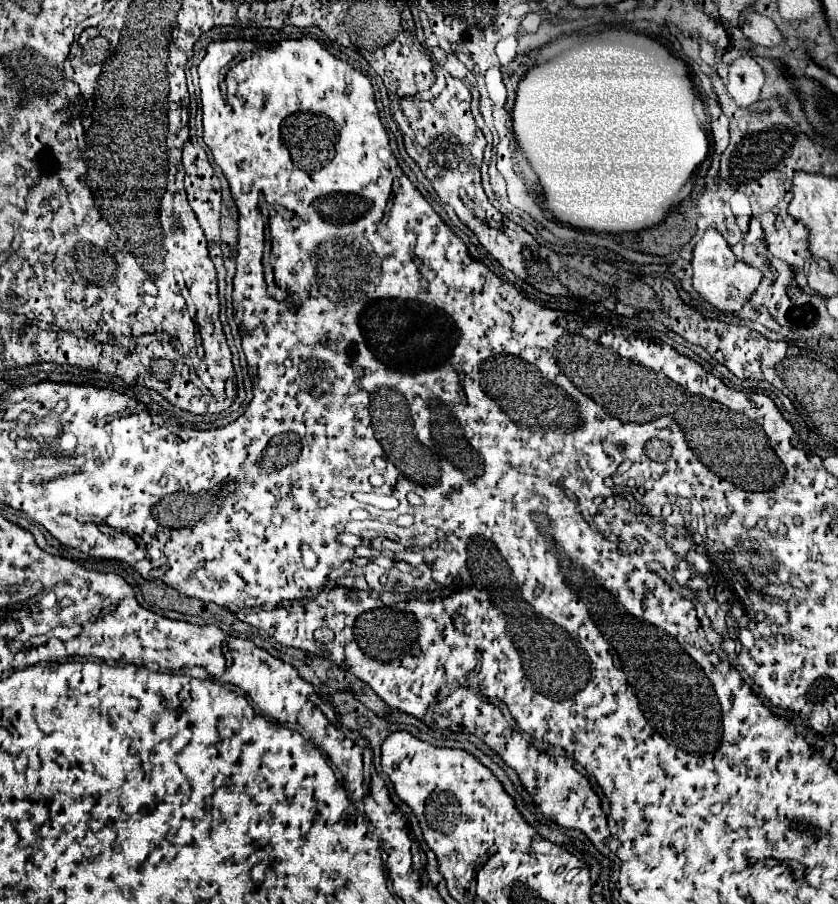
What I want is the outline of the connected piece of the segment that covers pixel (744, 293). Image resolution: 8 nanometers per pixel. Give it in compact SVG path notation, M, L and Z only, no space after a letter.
M713 227L707 229L705 235L697 241L691 265L693 265L693 287L705 301L709 301L721 311L739 311L751 299L763 277L761 269L755 269L745 261L737 259L727 241L723 239L723 235Z

